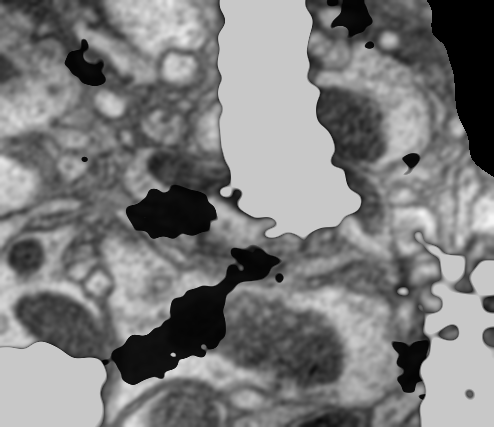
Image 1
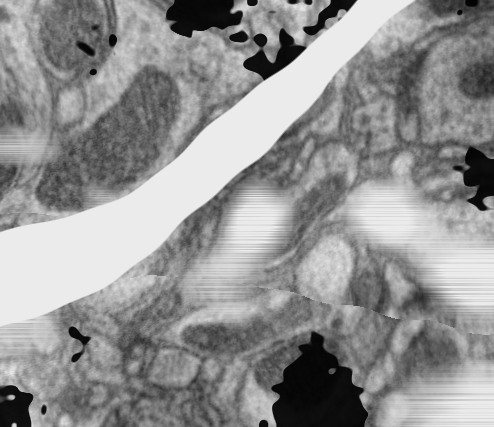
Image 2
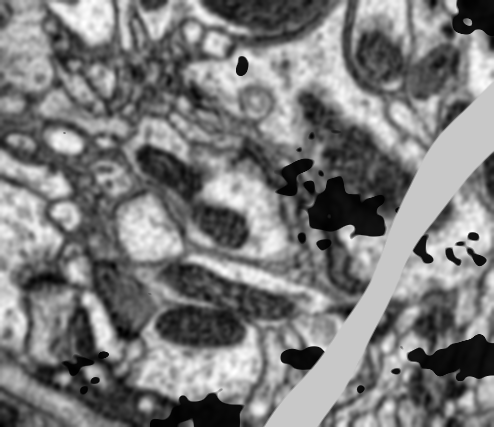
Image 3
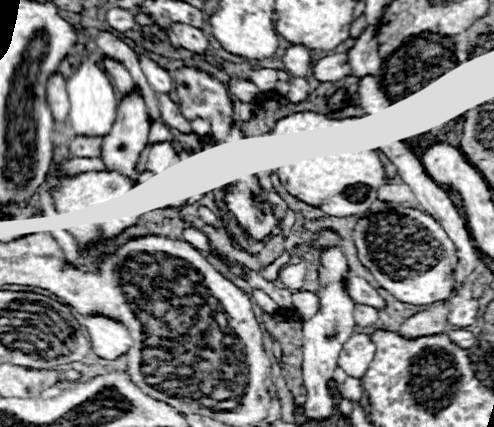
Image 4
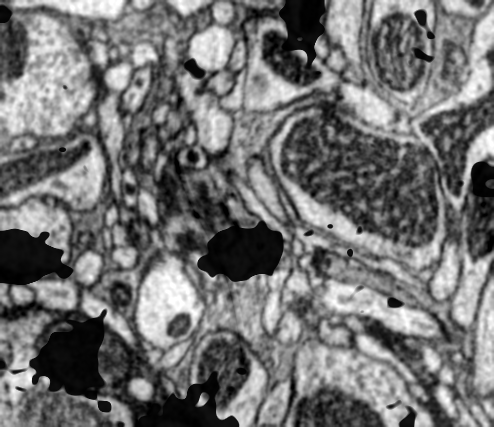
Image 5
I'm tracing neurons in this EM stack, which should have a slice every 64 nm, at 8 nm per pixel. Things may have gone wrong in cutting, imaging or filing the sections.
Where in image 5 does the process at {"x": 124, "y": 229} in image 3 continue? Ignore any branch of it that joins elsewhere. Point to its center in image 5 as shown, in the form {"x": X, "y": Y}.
{"x": 170, "y": 310}

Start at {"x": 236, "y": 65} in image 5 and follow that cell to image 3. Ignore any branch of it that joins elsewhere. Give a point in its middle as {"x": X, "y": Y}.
{"x": 216, "y": 46}

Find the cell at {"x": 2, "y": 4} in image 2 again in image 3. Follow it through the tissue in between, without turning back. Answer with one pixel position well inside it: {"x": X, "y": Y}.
{"x": 436, "y": 65}

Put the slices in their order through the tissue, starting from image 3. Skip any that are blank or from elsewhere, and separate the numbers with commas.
3, 1, 2, 4, 5

